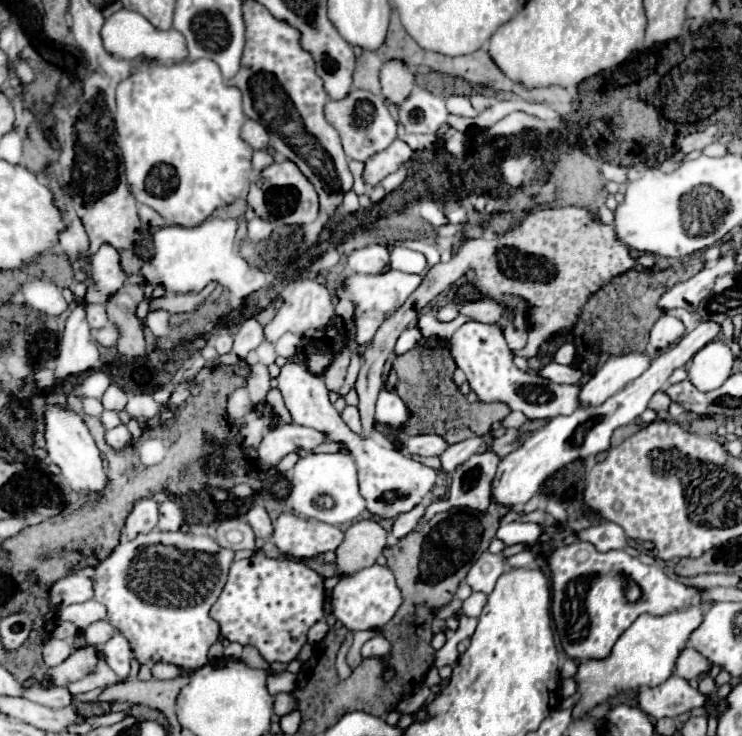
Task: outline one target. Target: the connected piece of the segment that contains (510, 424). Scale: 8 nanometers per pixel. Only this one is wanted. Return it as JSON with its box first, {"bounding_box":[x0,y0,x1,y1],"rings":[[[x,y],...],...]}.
{"bounding_box":[501,412,527,428],"rings":[[[511,412],[507,418],[501,420],[501,426],[503,426],[503,428],[519,428],[525,420],[527,420],[525,414],[521,414],[521,412]]]}

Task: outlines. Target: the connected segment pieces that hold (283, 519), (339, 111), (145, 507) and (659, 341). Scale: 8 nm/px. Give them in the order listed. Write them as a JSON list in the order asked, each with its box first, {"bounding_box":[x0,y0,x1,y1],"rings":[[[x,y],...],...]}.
[{"bounding_box":[273,514,343,558],"rings":[[[281,514],[275,522],[273,542],[281,552],[293,558],[315,558],[327,550],[337,550],[343,532],[331,524],[323,524],[301,514]]]},{"bounding_box":[323,90,397,162],"rings":[[[351,90],[341,100],[329,100],[323,114],[327,122],[339,132],[349,160],[365,162],[365,158],[385,150],[397,138],[397,122],[385,104],[385,98],[381,94],[371,94],[369,90]]]},{"bounding_box":[123,498,159,540],"rings":[[[153,498],[139,500],[125,522],[123,538],[133,540],[139,534],[151,532],[157,526],[157,518],[159,518],[159,504]]]},{"bounding_box":[649,314,685,350],"rings":[[[665,314],[655,322],[655,326],[651,330],[649,348],[651,350],[665,350],[673,342],[677,342],[683,334],[685,334],[685,324],[679,318],[675,318],[671,314]]]}]

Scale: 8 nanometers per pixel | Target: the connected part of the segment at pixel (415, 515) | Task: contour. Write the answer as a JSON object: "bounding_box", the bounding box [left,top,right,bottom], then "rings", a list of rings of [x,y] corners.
{"bounding_box":[393,502,427,538],"rings":[[[421,502],[421,504],[417,504],[413,510],[397,516],[395,522],[393,522],[393,536],[395,536],[395,538],[403,538],[403,536],[407,536],[409,532],[413,532],[413,530],[417,528],[419,520],[421,520],[423,514],[425,514],[425,508],[427,508],[427,504]]]}

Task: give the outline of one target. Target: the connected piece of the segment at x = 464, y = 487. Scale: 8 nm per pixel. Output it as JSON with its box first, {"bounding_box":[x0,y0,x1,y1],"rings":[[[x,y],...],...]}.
{"bounding_box":[431,452,499,514],"rings":[[[477,452],[467,462],[457,466],[449,494],[431,506],[431,514],[449,510],[451,506],[465,506],[471,510],[485,512],[491,504],[491,480],[497,470],[499,456],[493,452]]]}

